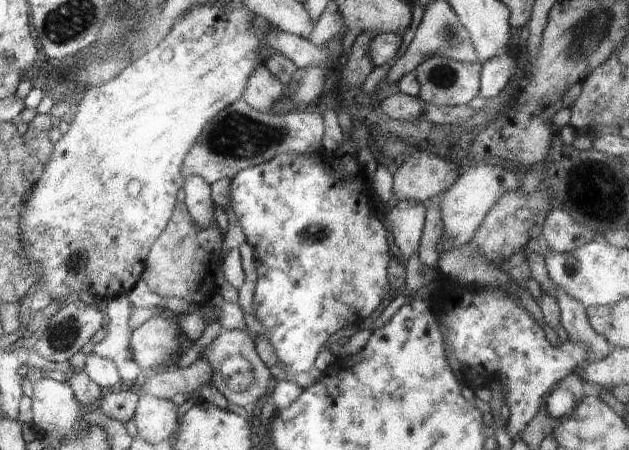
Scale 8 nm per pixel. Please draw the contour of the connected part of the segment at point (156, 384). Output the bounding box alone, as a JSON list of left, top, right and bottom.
[139,357,212,400]

